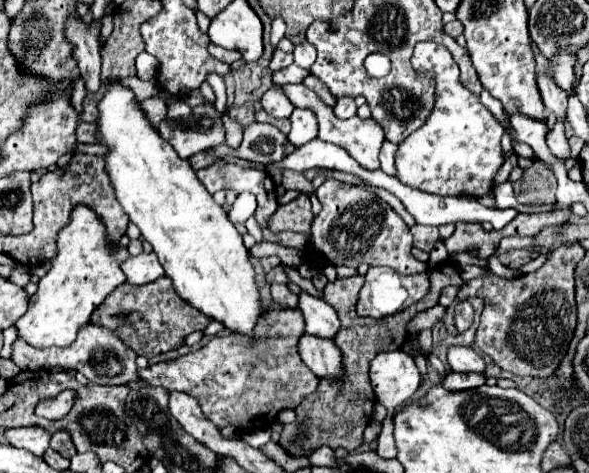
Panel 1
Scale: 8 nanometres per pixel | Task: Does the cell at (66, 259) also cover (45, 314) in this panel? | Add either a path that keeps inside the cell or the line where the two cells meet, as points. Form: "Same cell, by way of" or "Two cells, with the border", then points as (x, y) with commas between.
Same cell, by way of (53, 287)

